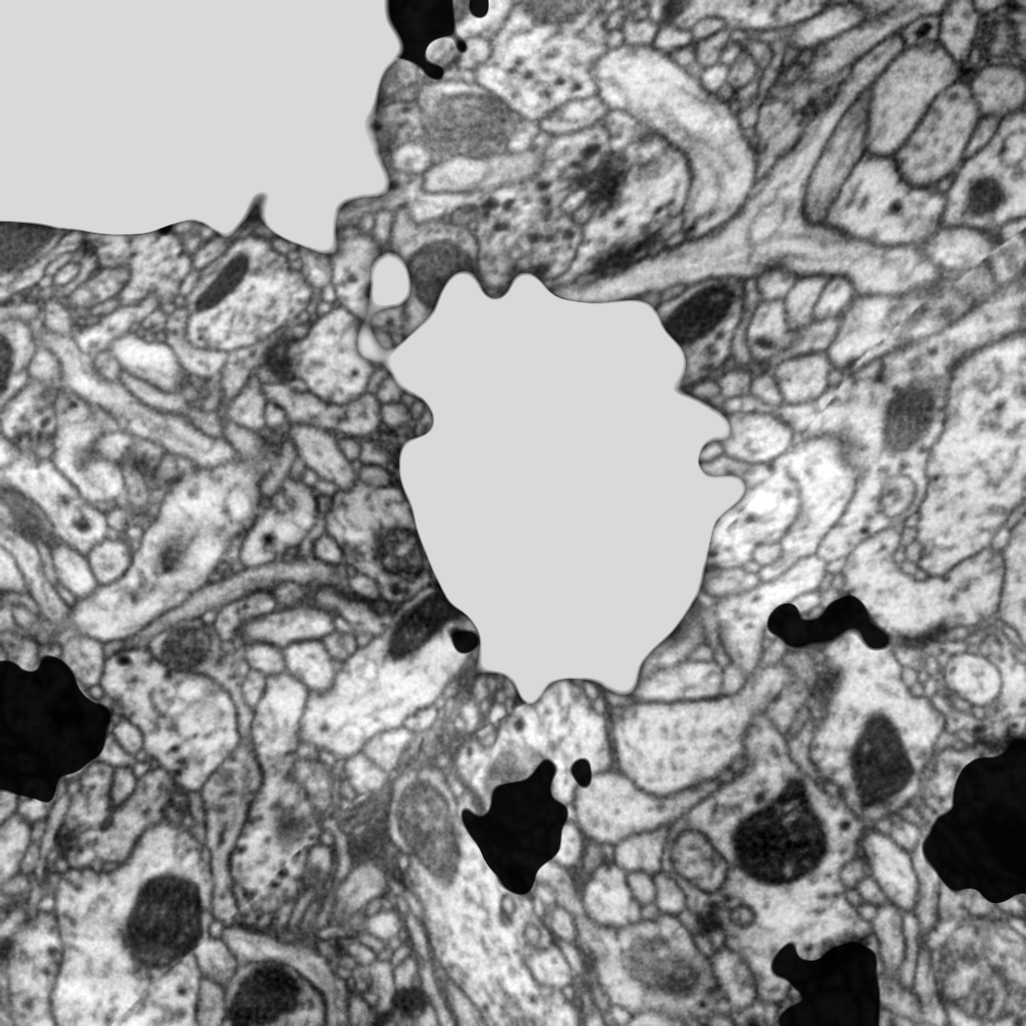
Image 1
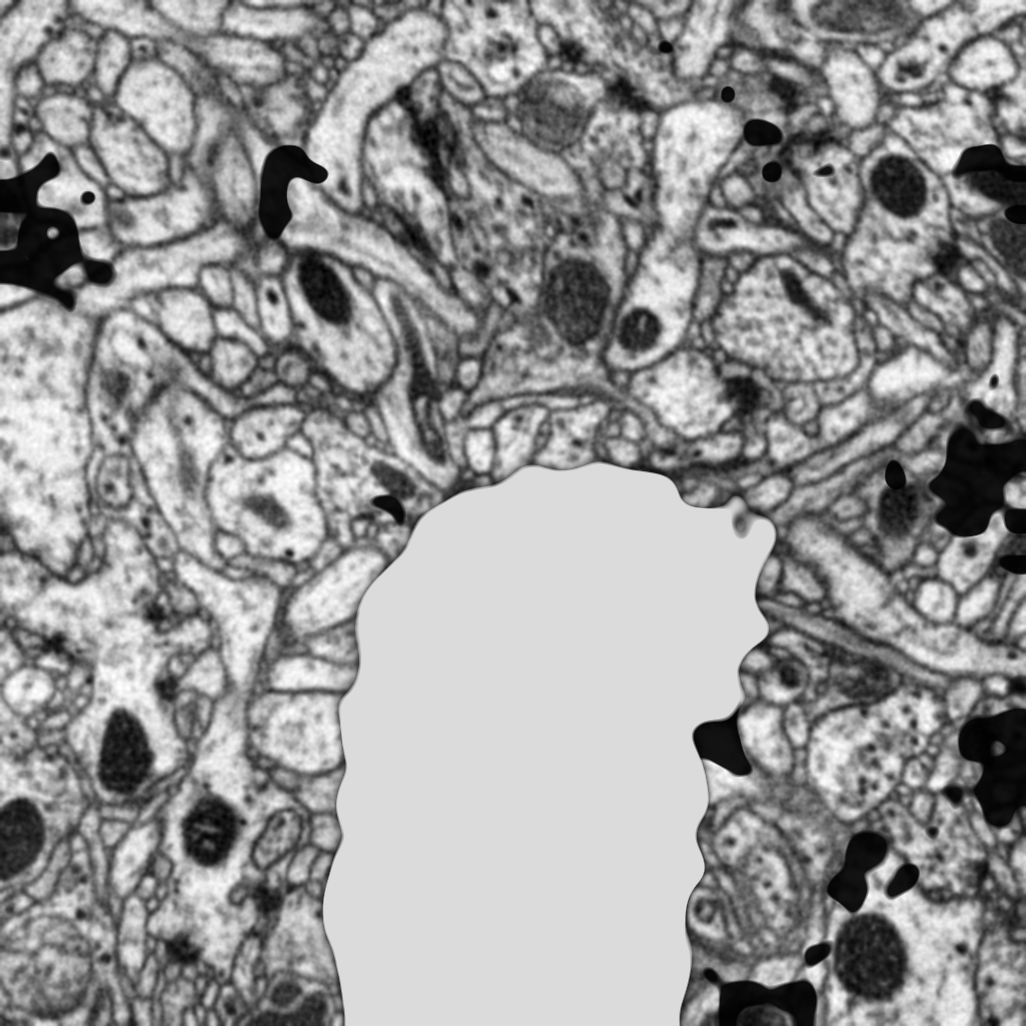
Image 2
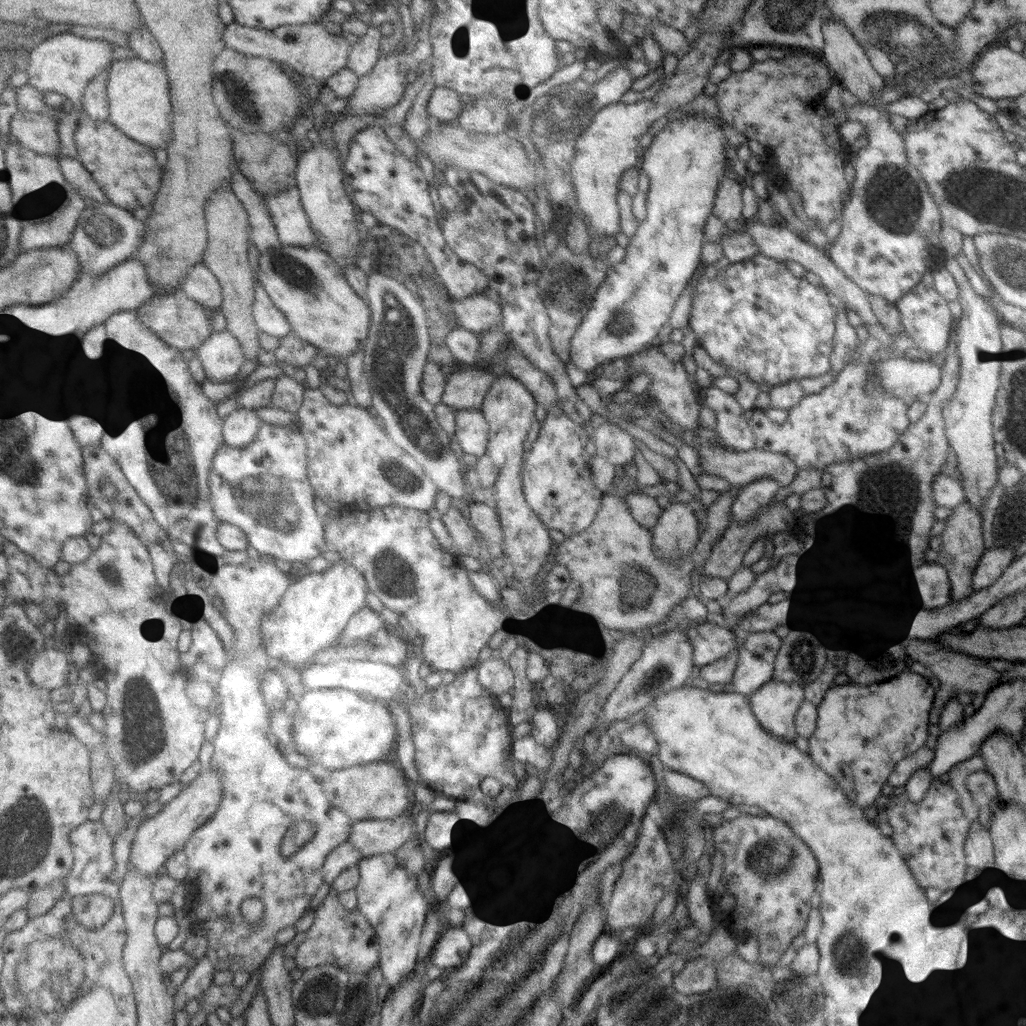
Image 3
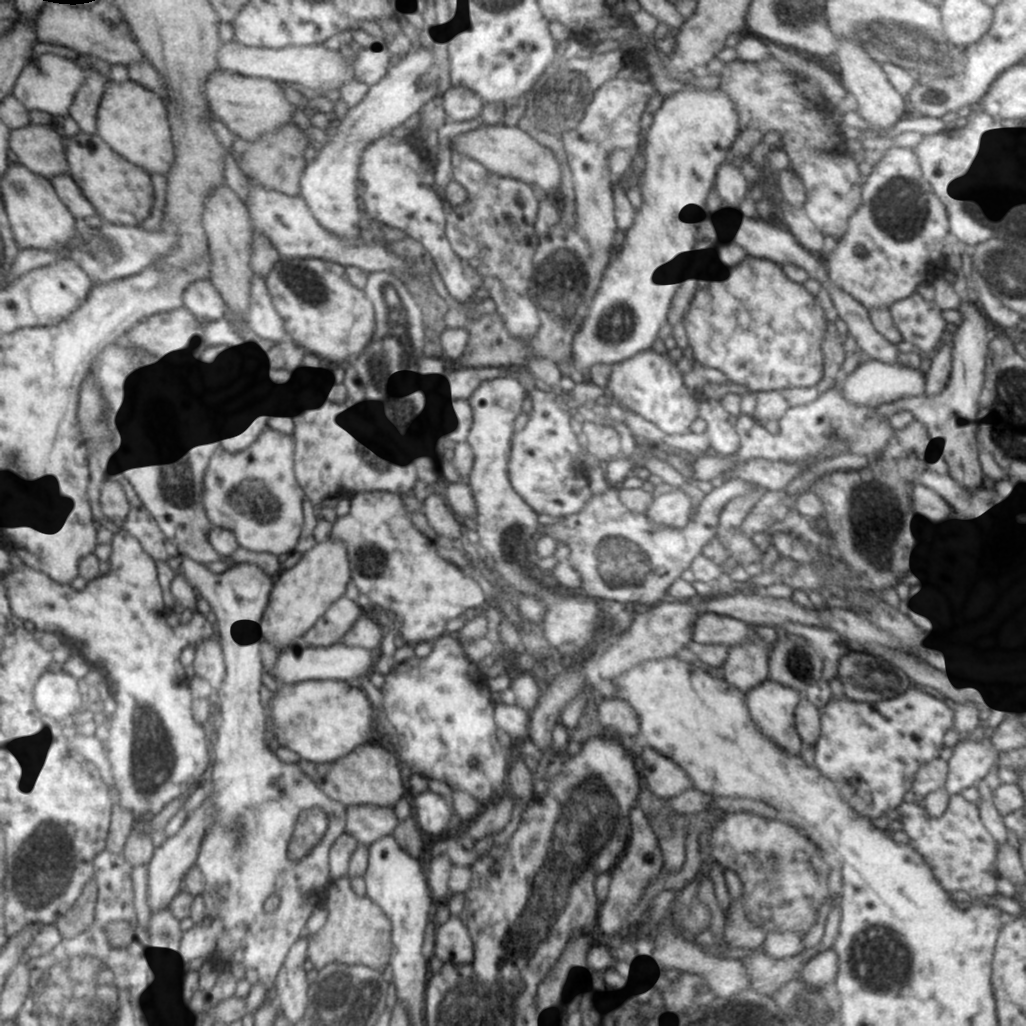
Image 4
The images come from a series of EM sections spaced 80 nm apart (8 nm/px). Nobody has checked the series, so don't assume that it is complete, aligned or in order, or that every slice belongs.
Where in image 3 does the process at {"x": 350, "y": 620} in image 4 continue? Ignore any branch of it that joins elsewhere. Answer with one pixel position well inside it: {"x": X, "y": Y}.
{"x": 365, "y": 623}

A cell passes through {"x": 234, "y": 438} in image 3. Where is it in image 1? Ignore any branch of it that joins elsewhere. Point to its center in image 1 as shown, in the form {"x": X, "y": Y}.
{"x": 752, "y": 437}

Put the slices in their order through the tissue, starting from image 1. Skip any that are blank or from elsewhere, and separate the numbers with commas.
1, 2, 4, 3

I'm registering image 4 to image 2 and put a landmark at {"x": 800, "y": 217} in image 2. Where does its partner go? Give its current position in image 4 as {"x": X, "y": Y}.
{"x": 796, "y": 222}

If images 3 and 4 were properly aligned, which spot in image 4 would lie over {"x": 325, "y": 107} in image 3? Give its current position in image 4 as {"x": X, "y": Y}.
{"x": 336, "y": 123}

